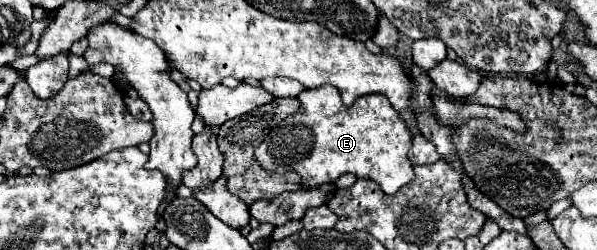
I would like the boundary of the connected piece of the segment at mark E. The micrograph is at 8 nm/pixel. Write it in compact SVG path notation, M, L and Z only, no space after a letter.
M323 85L305 89L299 103L299 111L273 127L267 139L255 149L255 159L265 171L279 175L295 171L301 175L303 187L335 183L341 175L353 173L355 177L375 181L385 193L399 191L415 177L407 157L411 133L387 97L377 93L363 95L357 99L357 105L345 107L335 87Z

